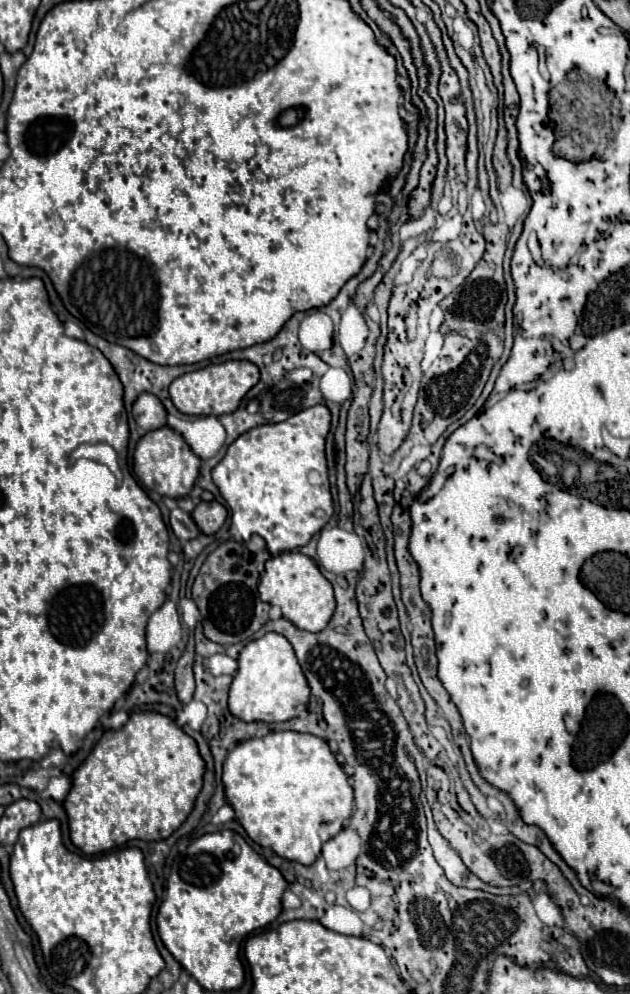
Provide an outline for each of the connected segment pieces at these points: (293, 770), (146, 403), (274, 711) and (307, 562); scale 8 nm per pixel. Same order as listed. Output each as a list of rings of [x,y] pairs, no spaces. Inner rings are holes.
[[[274,731],[266,737],[238,743],[238,747],[226,757],[222,783],[226,801],[232,805],[236,819],[246,829],[248,837],[262,847],[270,847],[276,855],[302,865],[312,865],[316,861],[322,843],[342,829],[342,821],[352,815],[354,807],[348,775],[334,759],[328,743],[308,733]]]
[[[150,393],[138,395],[138,399],[132,405],[132,415],[136,425],[144,431],[152,431],[166,425],[166,409],[162,407],[160,399],[154,399],[154,395]]]
[[[266,633],[260,639],[250,641],[238,655],[238,671],[230,685],[228,709],[236,719],[242,721],[288,721],[302,713],[308,707],[310,689],[306,687],[306,679],[302,669],[298,667],[294,649],[286,641],[284,635]]]
[[[300,551],[280,553],[280,555],[268,559],[266,569],[260,575],[258,591],[260,591],[260,599],[264,603],[280,607],[282,615],[288,621],[292,621],[298,629],[304,629],[310,633],[322,631],[328,625],[328,621],[334,613],[334,607],[336,607],[332,585],[322,577],[316,563],[310,557],[302,555]]]

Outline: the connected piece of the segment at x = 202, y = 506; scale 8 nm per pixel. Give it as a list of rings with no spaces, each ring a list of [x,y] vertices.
[[[200,501],[200,503],[196,505],[196,509],[192,511],[192,519],[194,519],[194,523],[198,525],[198,529],[200,529],[202,533],[212,535],[212,533],[216,533],[216,531],[222,527],[222,523],[226,521],[226,509],[224,509],[218,501],[210,501],[210,503]]]

